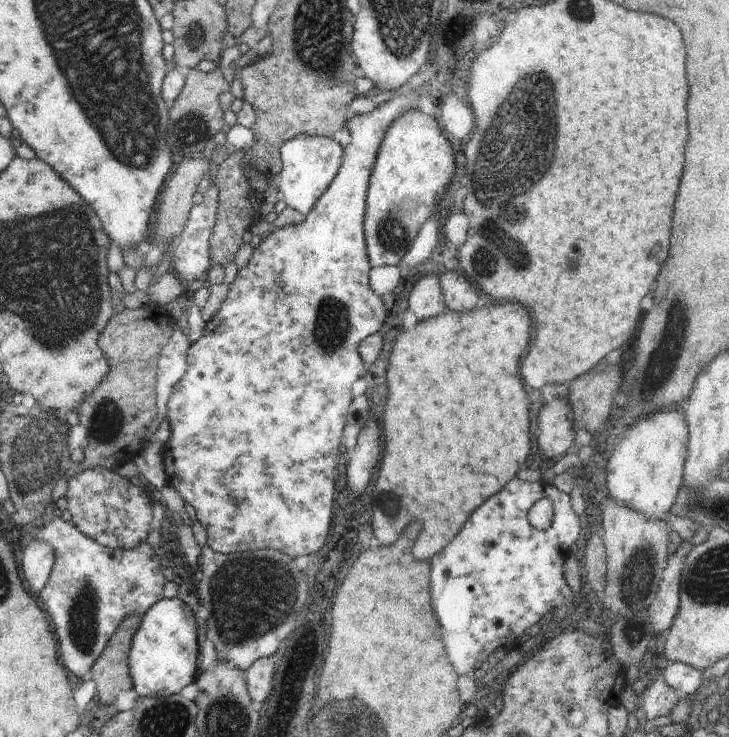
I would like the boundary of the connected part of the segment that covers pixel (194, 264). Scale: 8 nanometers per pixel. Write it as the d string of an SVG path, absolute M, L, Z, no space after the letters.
M210 184L207 192L203 194L202 203L192 207L183 233L177 238L176 244L174 244L174 253L171 260L172 270L181 280L183 286L190 284L190 282L196 279L205 279L208 270L213 265L209 255L209 238L214 225L217 223L218 196L217 186Z

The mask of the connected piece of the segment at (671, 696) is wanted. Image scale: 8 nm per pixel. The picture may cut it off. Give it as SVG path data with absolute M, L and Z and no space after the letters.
M665 680L652 681L639 698L642 700L641 709L650 720L657 716L669 715L673 708L680 702L682 694L676 692Z

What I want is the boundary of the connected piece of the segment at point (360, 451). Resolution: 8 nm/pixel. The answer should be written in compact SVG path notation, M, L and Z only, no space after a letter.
M369 410L369 417L364 430L358 437L355 449L348 454L350 464L348 464L348 484L352 492L359 498L362 498L366 486L370 484L372 470L376 468L378 460L382 454L380 446L380 432L376 428L376 422L372 420L372 410Z

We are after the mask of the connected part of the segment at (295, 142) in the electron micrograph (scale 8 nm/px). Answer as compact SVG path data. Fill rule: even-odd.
M304 135L286 141L279 150L283 162L283 169L277 183L279 198L288 207L307 215L338 174L342 164L343 150L336 141L328 137L312 138L310 135Z

